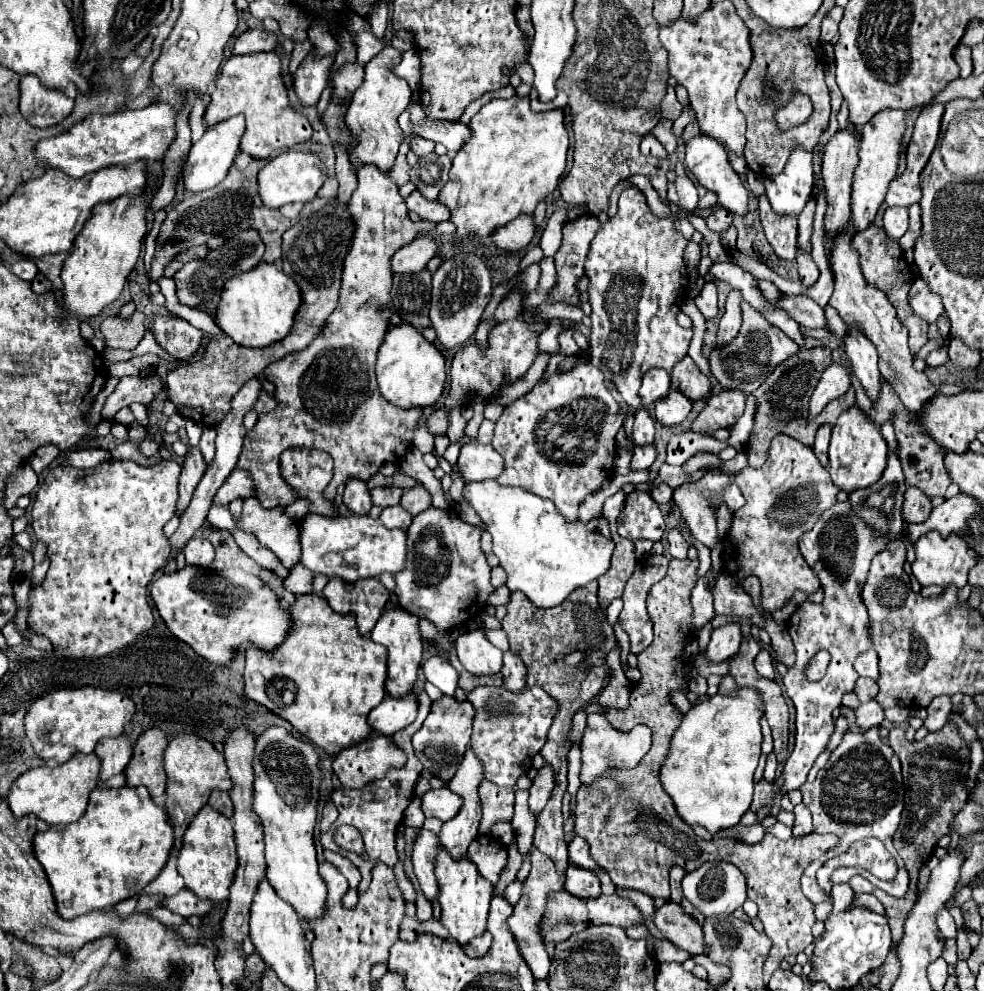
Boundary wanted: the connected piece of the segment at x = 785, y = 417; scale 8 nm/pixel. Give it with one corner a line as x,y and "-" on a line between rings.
817,345
811,349
803,347
789,361
785,361
783,365
777,365
777,369
753,393
759,401
759,411
755,415
755,425
753,425
755,439
751,439
749,447
747,447
751,467
761,467
767,461
769,441
779,433
787,433
787,435
803,441
805,445
813,445
813,437
815,437
817,429
811,427
811,425
815,425
813,421
807,421
807,409
809,409
807,403
809,403
809,397
827,365
831,365
831,349
829,347
823,347
823,345

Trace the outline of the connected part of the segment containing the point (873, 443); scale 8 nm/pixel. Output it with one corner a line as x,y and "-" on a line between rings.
859,407
847,409
837,419
837,423
833,425
833,433
831,433
829,473
831,473
833,483
845,493
871,487
881,479
885,465
887,465
887,443
881,437
877,425

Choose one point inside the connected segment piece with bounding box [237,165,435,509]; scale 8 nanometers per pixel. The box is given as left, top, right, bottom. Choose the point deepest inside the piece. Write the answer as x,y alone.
328,399

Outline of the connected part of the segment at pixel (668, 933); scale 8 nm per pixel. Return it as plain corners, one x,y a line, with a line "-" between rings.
667,901
663,907
655,909
653,925
661,931
665,939
669,939
679,949
685,949
689,953
705,953
701,925
693,921
681,909
681,905

